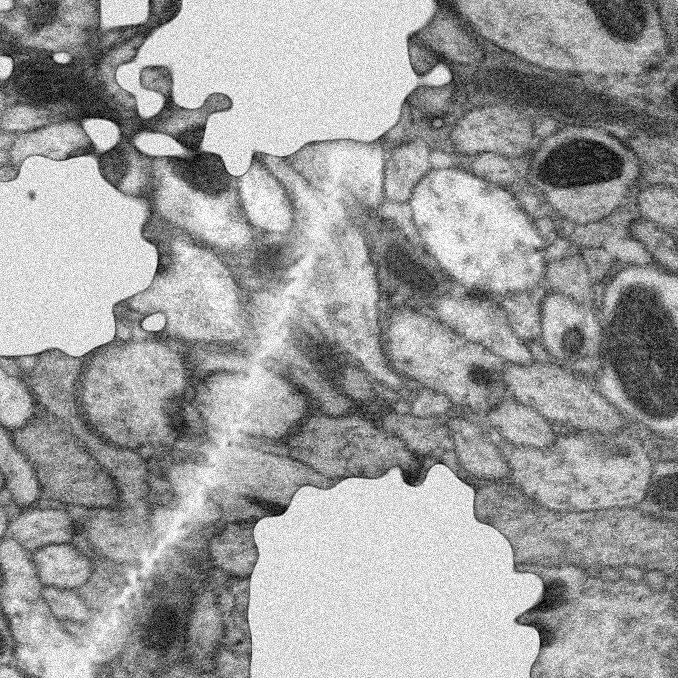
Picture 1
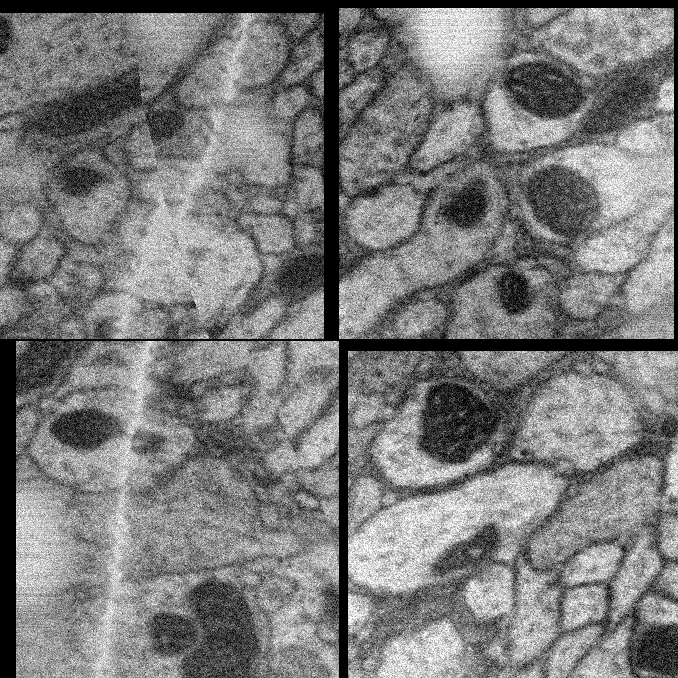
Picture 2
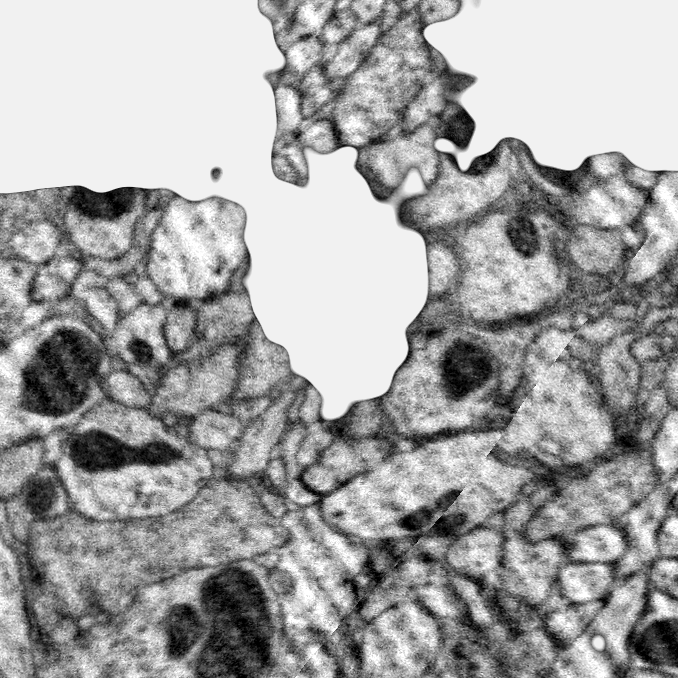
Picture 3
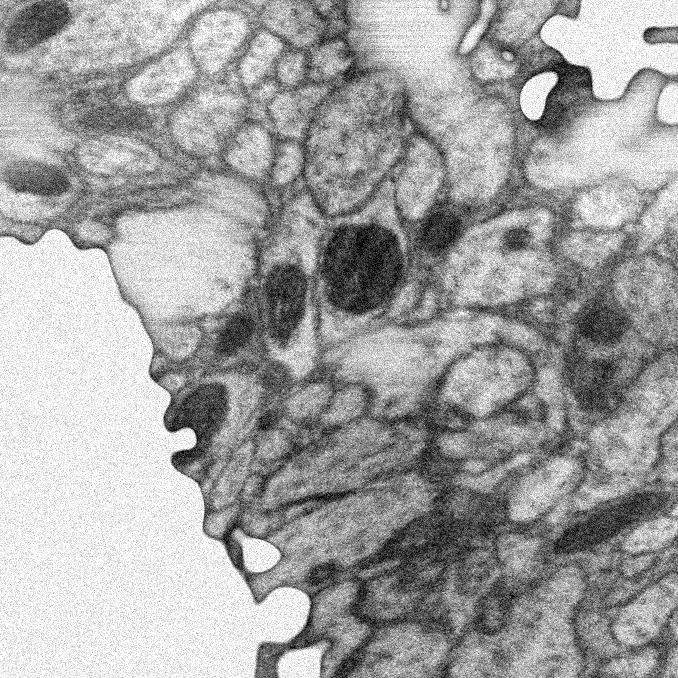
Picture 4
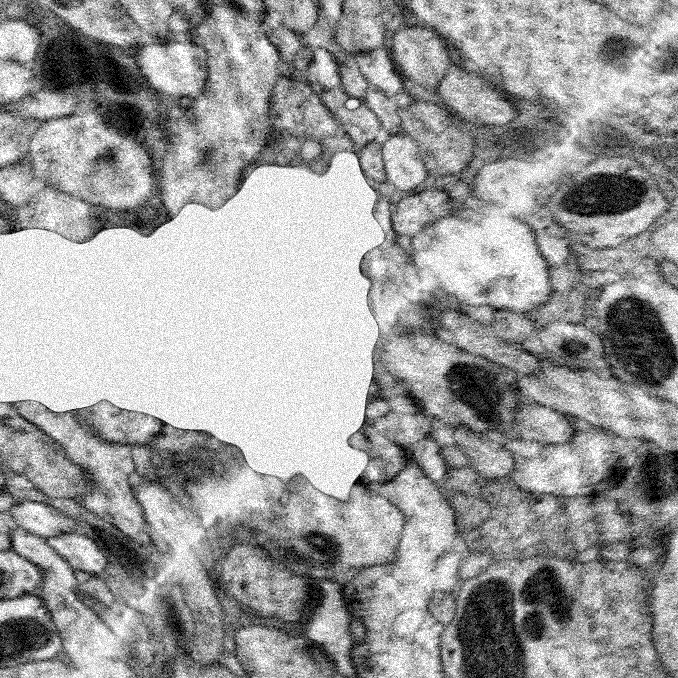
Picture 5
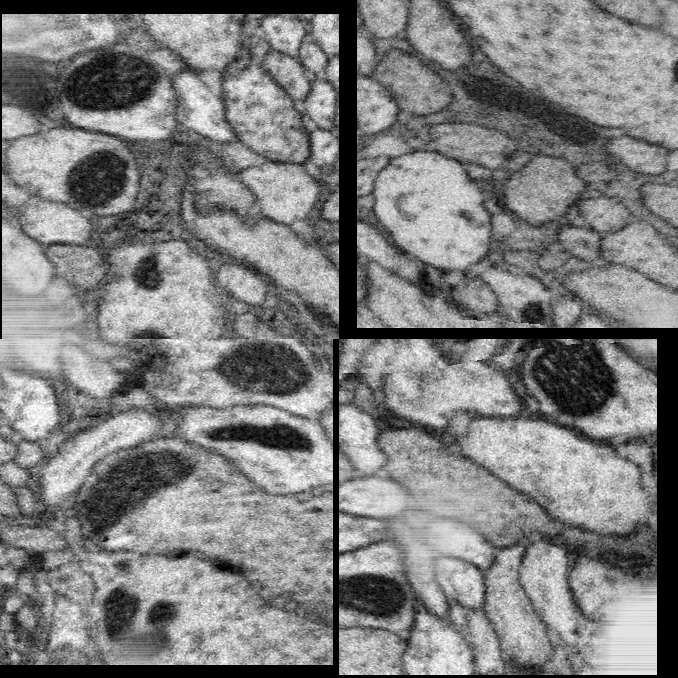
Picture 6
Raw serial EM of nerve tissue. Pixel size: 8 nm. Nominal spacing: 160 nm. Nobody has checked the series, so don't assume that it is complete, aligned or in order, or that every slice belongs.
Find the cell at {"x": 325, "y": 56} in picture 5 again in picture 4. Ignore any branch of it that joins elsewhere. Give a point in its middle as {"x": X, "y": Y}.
{"x": 332, "y": 57}

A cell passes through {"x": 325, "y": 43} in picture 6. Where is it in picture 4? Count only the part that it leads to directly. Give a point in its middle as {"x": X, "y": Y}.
{"x": 259, "y": 61}

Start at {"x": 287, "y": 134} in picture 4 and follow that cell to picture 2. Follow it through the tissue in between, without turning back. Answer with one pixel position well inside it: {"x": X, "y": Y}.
{"x": 348, "y": 103}

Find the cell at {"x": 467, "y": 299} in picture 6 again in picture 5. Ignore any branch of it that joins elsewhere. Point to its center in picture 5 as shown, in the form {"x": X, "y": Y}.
{"x": 513, "y": 326}

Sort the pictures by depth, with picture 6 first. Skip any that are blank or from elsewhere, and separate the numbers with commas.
6, 2, 3, 1, 5, 4

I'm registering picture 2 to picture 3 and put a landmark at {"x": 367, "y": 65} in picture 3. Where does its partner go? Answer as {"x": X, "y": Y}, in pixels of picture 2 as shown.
{"x": 355, "y": 125}

